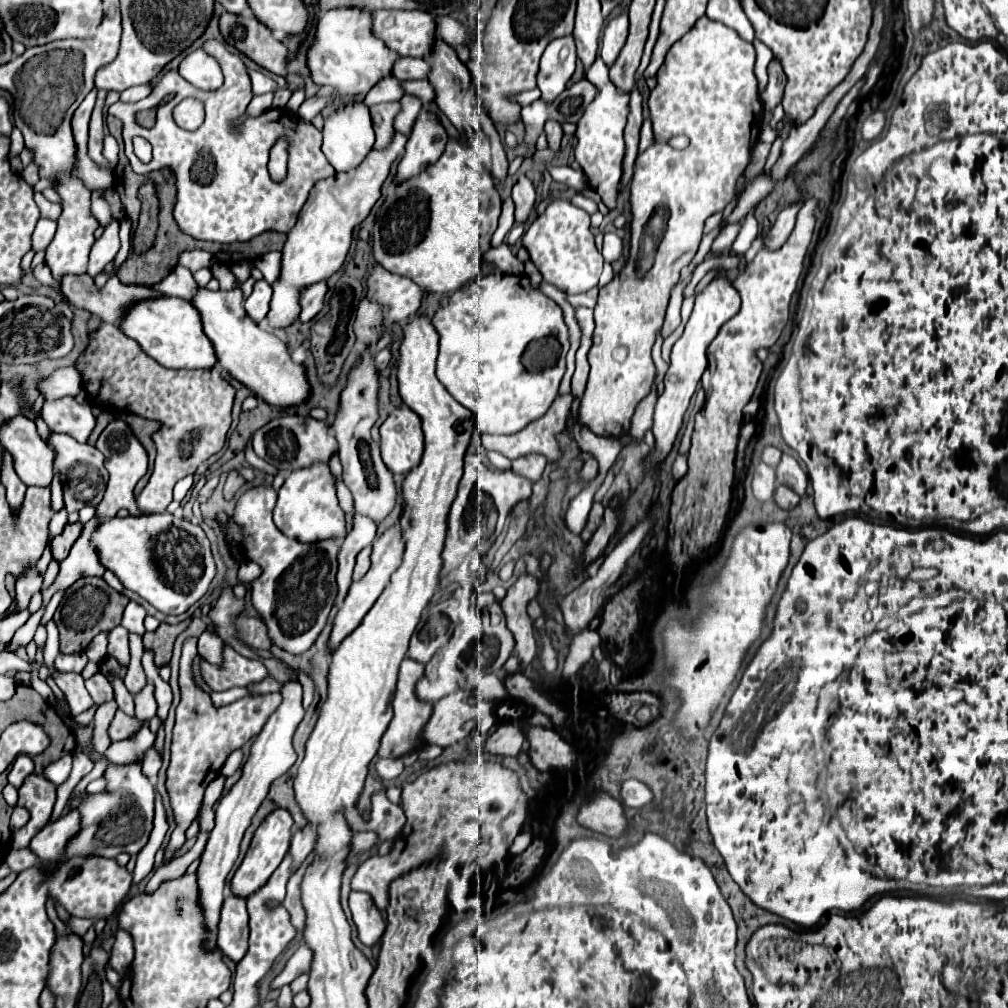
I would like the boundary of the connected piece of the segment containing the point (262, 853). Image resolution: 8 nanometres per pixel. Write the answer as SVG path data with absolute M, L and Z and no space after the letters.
M278 808L256 830L256 834L252 838L252 844L250 844L250 848L248 848L242 864L238 866L238 870L234 872L234 876L230 880L232 894L240 896L240 898L248 898L256 890L260 890L266 884L266 880L270 878L270 874L278 868L278 864L282 862L282 858L286 856L288 846L290 846L290 838L292 838L292 816L286 810Z

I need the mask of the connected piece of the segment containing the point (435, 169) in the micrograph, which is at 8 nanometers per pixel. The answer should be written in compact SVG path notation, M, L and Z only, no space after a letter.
M466 134L450 138L444 154L432 166L426 166L414 178L390 184L386 200L372 230L372 256L386 270L410 278L424 296L454 292L468 284L482 270L482 256L490 250L490 238L498 226L502 200L494 188L490 174L482 172L482 162L474 156Z

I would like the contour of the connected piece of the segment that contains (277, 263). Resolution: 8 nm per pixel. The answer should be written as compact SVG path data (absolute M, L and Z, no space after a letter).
M272 251L258 258L255 262L256 267L262 272L264 279L270 285L278 280L280 266L282 266L281 258L281 252Z

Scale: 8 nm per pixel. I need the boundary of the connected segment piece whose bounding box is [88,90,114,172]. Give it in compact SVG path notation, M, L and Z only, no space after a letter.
M98 90L96 106L94 106L92 120L89 123L88 154L96 164L113 172L114 168L102 156L103 140L105 137L103 116L104 98L106 98L106 92L104 90Z

